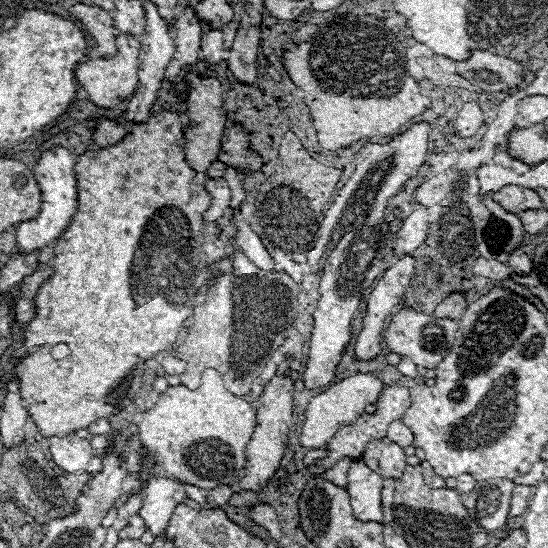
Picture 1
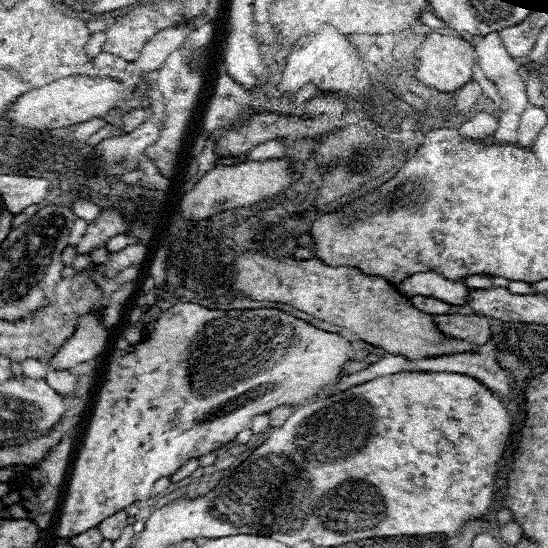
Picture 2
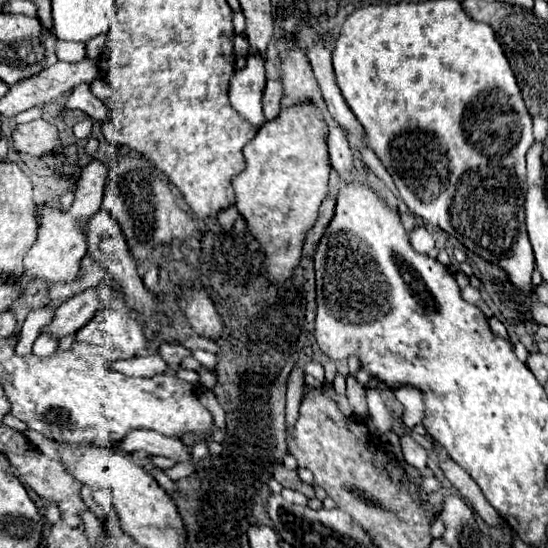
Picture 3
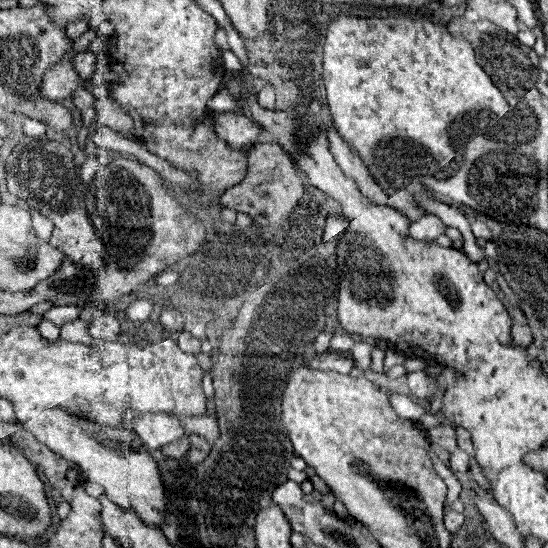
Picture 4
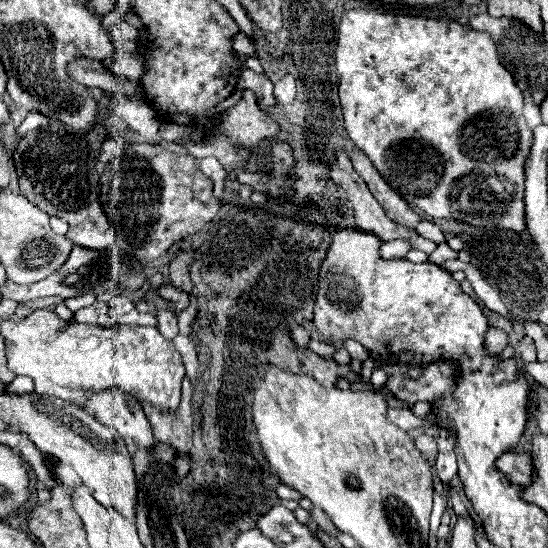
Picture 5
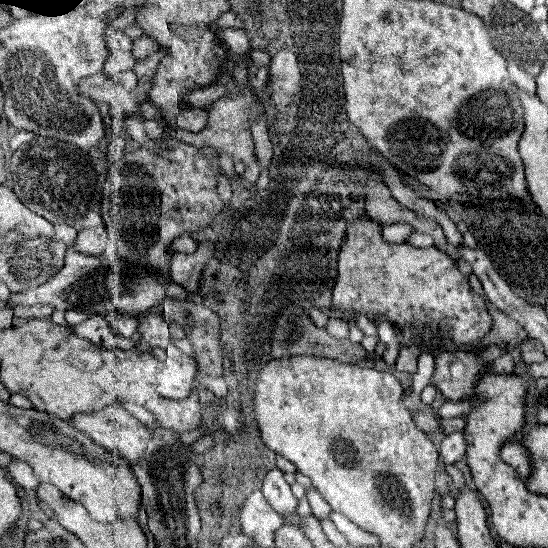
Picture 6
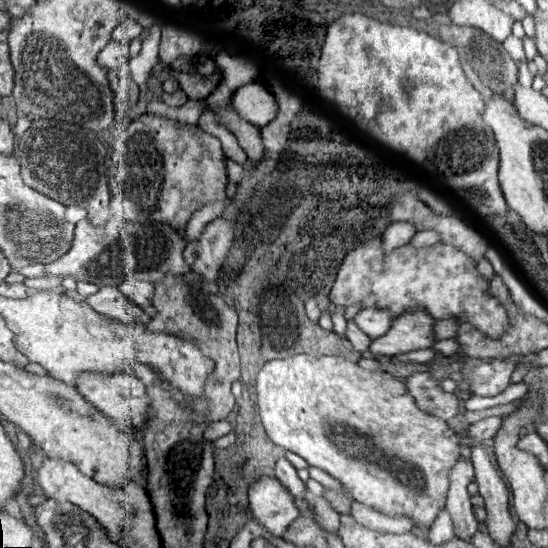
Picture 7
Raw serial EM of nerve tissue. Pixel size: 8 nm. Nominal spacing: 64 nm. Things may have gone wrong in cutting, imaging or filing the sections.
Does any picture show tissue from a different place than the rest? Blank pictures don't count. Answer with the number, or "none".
1

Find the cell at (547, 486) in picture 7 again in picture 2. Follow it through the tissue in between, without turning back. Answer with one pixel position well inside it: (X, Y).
(198, 388)

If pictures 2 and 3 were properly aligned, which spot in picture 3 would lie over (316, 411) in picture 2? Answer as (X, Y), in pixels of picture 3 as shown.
(408, 188)

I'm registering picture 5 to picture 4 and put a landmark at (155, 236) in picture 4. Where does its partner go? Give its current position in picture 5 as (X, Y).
(166, 217)

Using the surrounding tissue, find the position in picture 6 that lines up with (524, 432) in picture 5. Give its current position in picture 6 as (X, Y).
(532, 426)

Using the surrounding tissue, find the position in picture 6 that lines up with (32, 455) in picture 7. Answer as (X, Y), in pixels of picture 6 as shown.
(19, 480)

